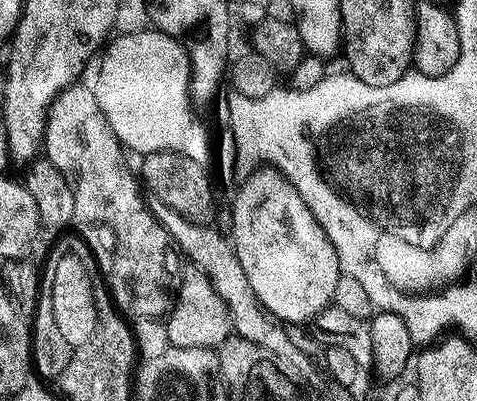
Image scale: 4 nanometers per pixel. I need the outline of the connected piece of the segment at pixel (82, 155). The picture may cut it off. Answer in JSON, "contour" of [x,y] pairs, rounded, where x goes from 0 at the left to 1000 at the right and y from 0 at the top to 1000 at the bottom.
{"contour":[[[170,212],[140,217],[111,252],[111,269],[103,277],[103,297],[94,312],[92,392],[101,394],[107,409],[115,409],[115,419],[124,419],[132,439],[140,439],[149,479],[157,479],[161,544],[189,554],[195,564],[222,564],[237,581],[237,666],[224,673],[224,701],[245,771],[270,798],[344,796],[350,778],[363,768],[367,716],[384,681],[382,636],[350,569],[321,534],[314,506],[304,506],[306,486],[300,481],[298,456],[281,426],[281,436],[270,426],[270,414],[262,406],[264,377],[241,339],[224,289],[216,289],[208,249],[199,249],[184,212]]]}

